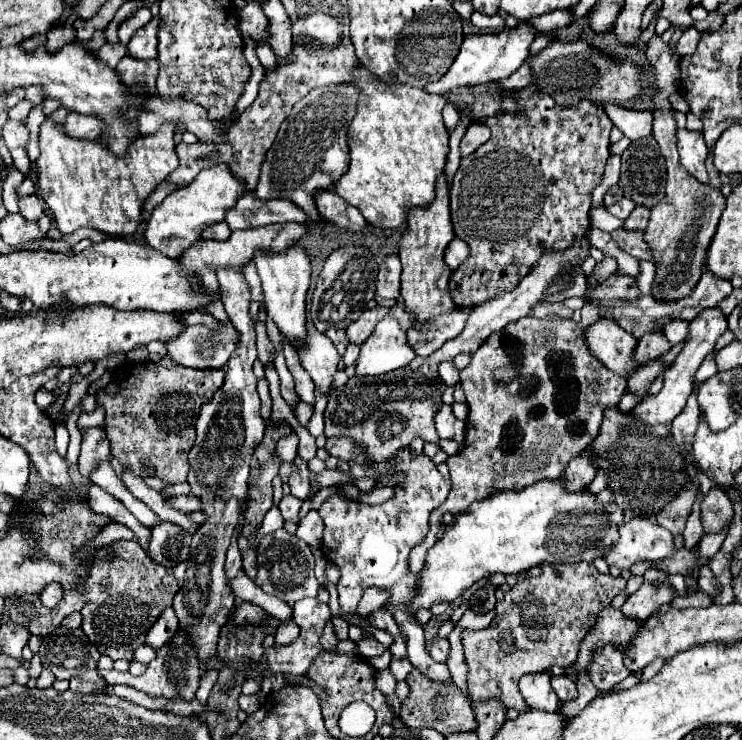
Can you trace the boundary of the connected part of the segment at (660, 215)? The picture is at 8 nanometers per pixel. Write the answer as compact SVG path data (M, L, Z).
M654 95L654 139L658 141L660 153L666 159L668 177L666 177L666 195L656 207L652 207L652 215L644 233L644 239L652 247L654 259L660 261L660 265L656 267L652 295L662 301L680 299L692 293L694 285L702 275L708 243L716 231L718 219L726 205L726 197L722 195L720 189L698 183L698 179L692 179L688 171L684 171L684 167L678 163L676 121L670 115L672 113L670 107L672 105L668 97Z

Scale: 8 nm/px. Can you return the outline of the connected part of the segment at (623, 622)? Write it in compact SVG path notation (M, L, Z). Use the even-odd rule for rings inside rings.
M606 607L600 615L598 615L598 621L596 621L596 627L594 627L594 633L588 635L582 645L580 645L580 653L578 653L578 659L574 663L574 669L580 671L580 669L586 669L588 663L590 663L590 657L592 657L592 651L604 643L614 643L618 645L620 649L634 637L636 629L638 629L638 621L632 621L632 619L626 619L622 617L622 613L618 609L612 609L612 607Z

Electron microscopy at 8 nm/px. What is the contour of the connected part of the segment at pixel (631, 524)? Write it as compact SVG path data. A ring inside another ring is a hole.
M634 517L620 527L620 541L606 553L606 563L622 571L640 561L662 561L674 553L674 535L650 517Z

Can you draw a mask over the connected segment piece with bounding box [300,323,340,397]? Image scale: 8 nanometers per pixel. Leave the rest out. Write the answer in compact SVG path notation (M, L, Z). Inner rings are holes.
M308 323L308 339L306 339L306 351L300 355L302 367L308 371L308 375L312 377L316 389L322 391L324 397L330 395L332 387L332 379L338 373L338 361L340 355L338 351L332 347L332 341L318 333L314 325Z

